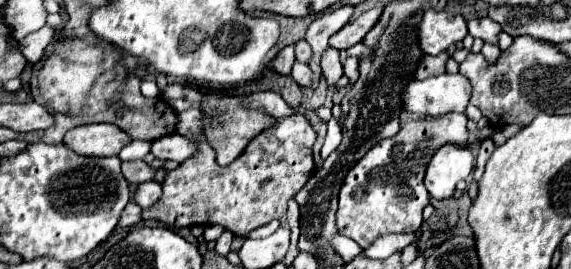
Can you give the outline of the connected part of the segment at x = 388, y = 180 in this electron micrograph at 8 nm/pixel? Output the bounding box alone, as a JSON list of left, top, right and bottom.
[337,113,467,249]

